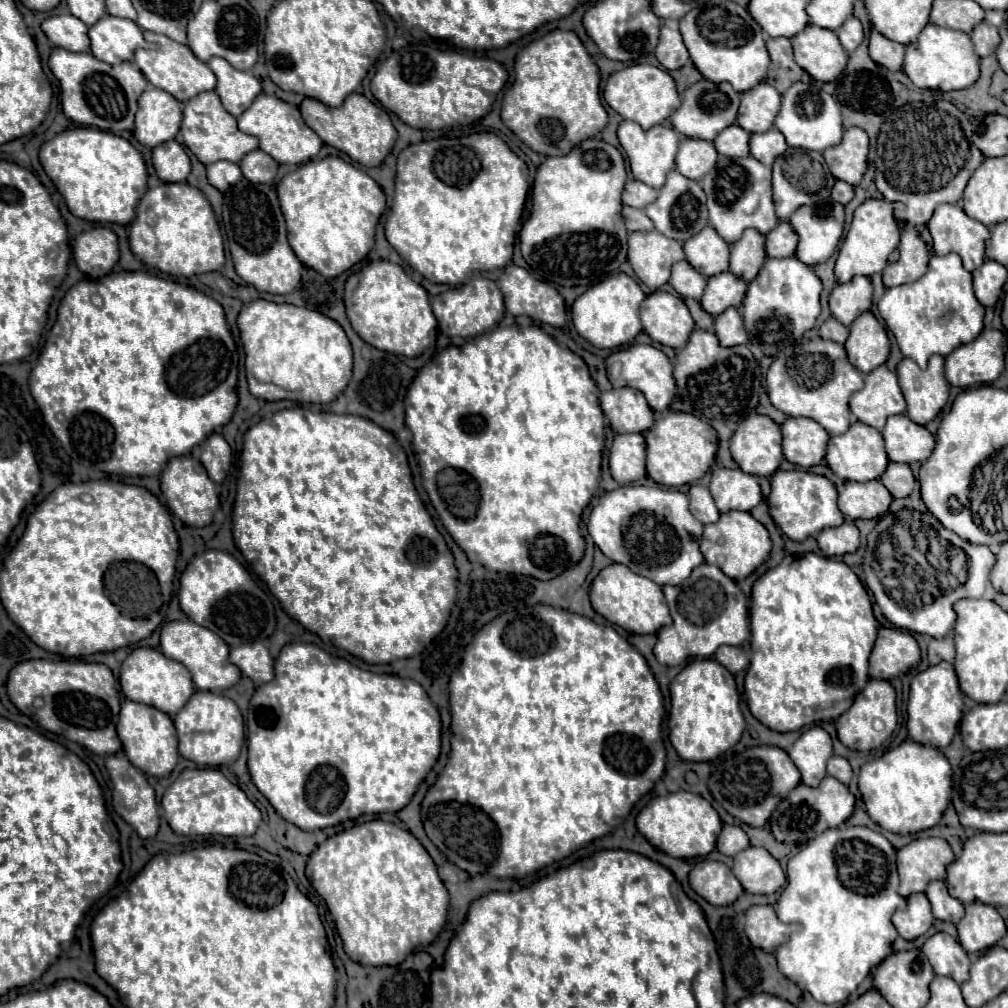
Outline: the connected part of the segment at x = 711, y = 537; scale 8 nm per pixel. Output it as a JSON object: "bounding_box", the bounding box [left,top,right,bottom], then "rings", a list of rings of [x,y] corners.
{"bounding_box":[701,511,771,581],"rings":[[[729,511],[721,515],[717,523],[705,525],[701,541],[701,553],[705,557],[705,563],[719,567],[727,577],[735,581],[743,581],[747,575],[751,575],[769,557],[769,551],[771,551],[769,533],[759,521],[751,517],[751,513]]]}

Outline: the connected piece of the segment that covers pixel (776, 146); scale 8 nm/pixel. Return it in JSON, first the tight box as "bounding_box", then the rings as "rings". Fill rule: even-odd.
{"bounding_box":[749,129,787,165],"rings":[[[769,129],[765,133],[751,135],[749,145],[751,145],[751,155],[765,165],[771,165],[775,157],[787,149],[787,141],[777,129]]]}

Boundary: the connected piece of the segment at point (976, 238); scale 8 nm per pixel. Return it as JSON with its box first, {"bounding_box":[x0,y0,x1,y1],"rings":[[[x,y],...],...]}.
{"bounding_box":[927,205,991,271],"rings":[[[939,205],[931,221],[927,223],[927,229],[933,237],[935,255],[947,255],[949,251],[953,251],[961,257],[963,267],[967,271],[975,271],[975,267],[979,267],[985,261],[985,241],[991,233],[983,223],[967,217],[967,213],[959,205]]]}

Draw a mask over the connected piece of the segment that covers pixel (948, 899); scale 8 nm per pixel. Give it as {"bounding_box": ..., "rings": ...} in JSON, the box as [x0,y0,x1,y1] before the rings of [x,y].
{"bounding_box":[925,881,965,923],"rings":[[[933,881],[927,891],[925,891],[929,903],[931,903],[931,911],[937,919],[941,921],[951,921],[951,923],[959,923],[959,919],[963,917],[965,909],[961,905],[961,901],[953,899],[947,891],[947,885],[943,881]]]}

